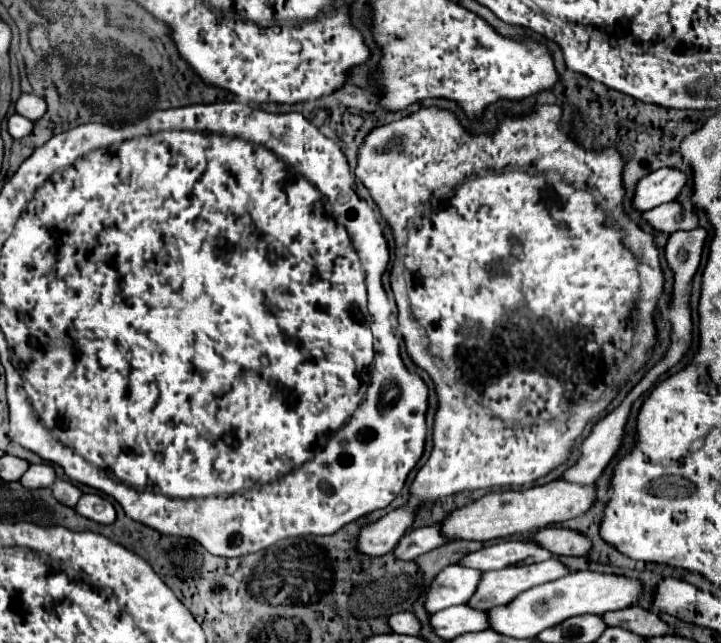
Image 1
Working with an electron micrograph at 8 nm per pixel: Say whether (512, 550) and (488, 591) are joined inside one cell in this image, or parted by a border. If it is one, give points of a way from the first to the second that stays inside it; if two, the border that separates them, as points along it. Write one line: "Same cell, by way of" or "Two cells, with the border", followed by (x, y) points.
Two cells, with the border (485, 572), (505, 569), (506, 567), (511, 566), (541, 563), (542, 561), (553, 559), (555, 558), (555, 556)

